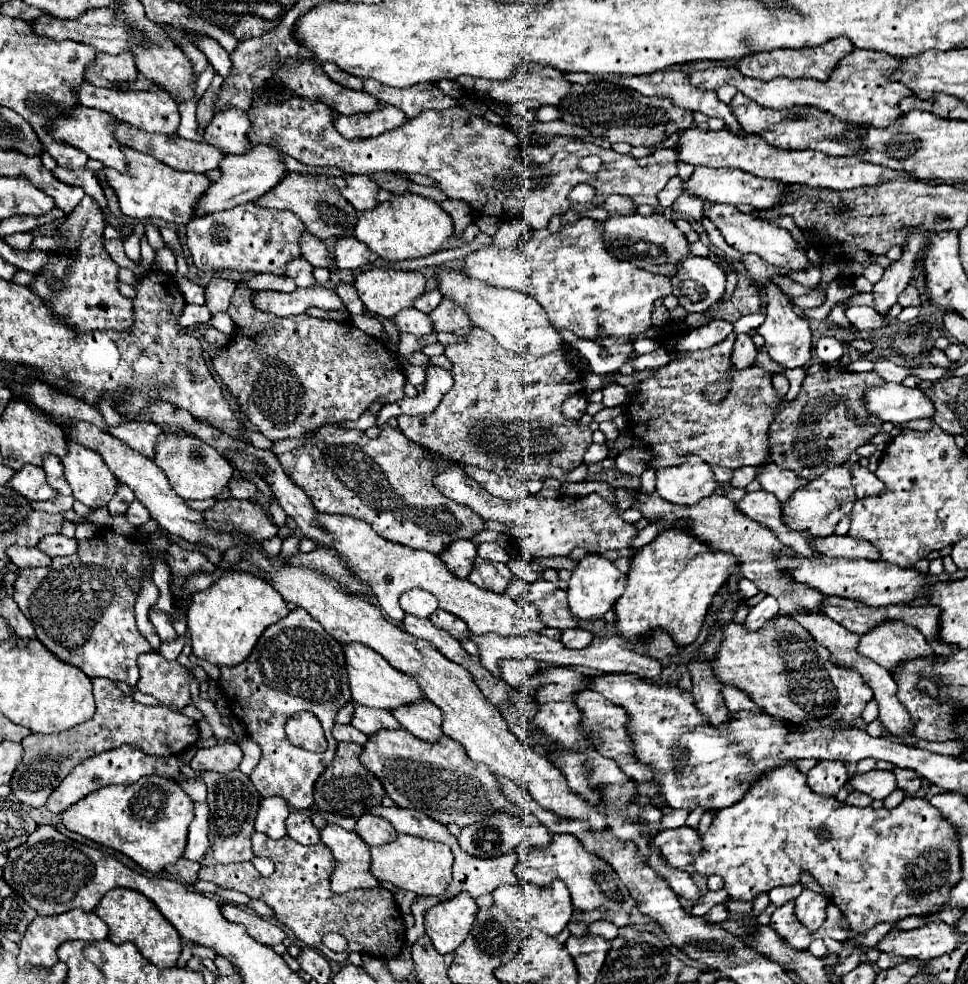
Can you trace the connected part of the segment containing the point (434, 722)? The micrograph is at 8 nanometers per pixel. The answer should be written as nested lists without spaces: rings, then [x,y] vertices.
[[[410,702],[390,710],[390,714],[416,738],[434,742],[442,736],[442,714],[432,702]]]

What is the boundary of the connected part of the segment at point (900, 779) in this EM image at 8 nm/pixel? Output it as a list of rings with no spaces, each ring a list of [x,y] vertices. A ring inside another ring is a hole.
[[[878,762],[876,768],[880,768],[880,770],[892,770],[894,776],[896,776],[898,788],[904,790],[904,792],[910,794],[910,796],[916,794],[916,792],[920,790],[920,786],[922,786],[922,780],[920,780],[920,776],[918,776],[914,770],[904,770],[904,768],[892,766],[892,764],[888,764],[888,762]]]

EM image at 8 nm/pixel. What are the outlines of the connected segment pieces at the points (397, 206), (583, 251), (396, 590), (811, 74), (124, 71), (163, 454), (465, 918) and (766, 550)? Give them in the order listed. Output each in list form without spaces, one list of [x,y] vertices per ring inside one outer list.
[[[412,192],[394,194],[388,202],[380,202],[380,206],[376,206],[374,210],[364,210],[358,216],[354,228],[354,236],[360,242],[364,242],[380,258],[390,262],[434,254],[452,234],[454,226],[450,214],[446,214],[438,202]]]
[[[582,218],[572,226],[558,230],[556,234],[548,234],[548,230],[538,230],[532,234],[532,240],[518,250],[502,250],[498,246],[486,246],[474,254],[464,258],[464,274],[470,278],[478,278],[486,284],[520,290],[532,298],[546,310],[554,328],[566,328],[574,332],[578,338],[588,338],[600,342],[602,338],[620,338],[620,336],[638,336],[644,334],[652,326],[652,310],[654,300],[664,298],[672,292],[670,278],[662,274],[652,274],[632,266],[630,262],[620,262],[612,258],[602,244],[602,224],[592,218]]]
[[[318,512],[314,518],[316,518],[314,520],[316,526],[332,534],[334,540],[332,550],[336,552],[336,556],[340,556],[346,562],[346,566],[372,588],[380,608],[392,620],[402,618],[402,610],[398,610],[400,594],[412,588],[422,588],[438,598],[440,610],[462,618],[468,624],[470,631],[478,636],[490,632],[504,634],[504,636],[522,636],[528,632],[540,632],[544,628],[544,624],[538,618],[538,610],[534,610],[534,606],[528,604],[522,608],[506,594],[482,590],[468,580],[456,580],[456,576],[446,570],[446,566],[440,562],[436,554],[428,554],[426,550],[412,550],[408,546],[388,542],[382,536],[378,536],[368,522],[358,520],[354,516]]]
[[[844,36],[832,38],[830,42],[824,42],[822,46],[816,48],[798,48],[798,50],[790,50],[790,48],[778,48],[778,50],[770,50],[770,52],[754,52],[750,56],[744,56],[738,60],[738,70],[744,76],[768,82],[772,78],[784,76],[784,78],[814,78],[814,80],[824,80],[828,78],[830,70],[834,70],[834,66],[854,50],[852,42]]]
[[[96,52],[94,62],[84,72],[84,80],[94,86],[112,88],[116,82],[130,82],[136,78],[136,72],[132,52],[122,52],[116,56]]]
[[[160,434],[156,438],[156,450],[154,450],[154,464],[166,474],[170,480],[174,492],[180,498],[192,498],[192,500],[204,500],[204,498],[216,498],[226,488],[228,480],[232,478],[232,466],[230,462],[220,456],[214,448],[200,442],[198,438],[188,436],[176,436],[176,434]]]
[[[458,894],[426,910],[424,926],[434,948],[440,954],[454,952],[466,938],[476,920],[476,902],[468,894]]]
[[[640,492],[638,498],[634,500],[632,508],[636,508],[642,514],[642,518],[646,518],[648,522],[658,520],[662,530],[674,528],[678,520],[686,520],[686,530],[694,538],[704,542],[710,550],[730,552],[736,558],[742,576],[752,580],[760,592],[774,596],[780,602],[782,612],[792,614],[792,610],[800,610],[800,608],[820,610],[820,598],[824,598],[824,594],[816,594],[814,590],[808,590],[808,586],[796,586],[796,582],[792,582],[788,576],[780,574],[780,570],[776,568],[778,552],[786,552],[786,554],[794,554],[794,552],[788,550],[788,546],[782,546],[780,540],[772,534],[772,530],[764,530],[764,526],[760,526],[758,522],[752,522],[748,516],[740,514],[734,508],[734,502],[730,502],[726,496],[712,494],[712,496],[696,502],[696,506],[672,506],[670,502],[664,502],[664,498],[660,498],[656,492],[652,492],[652,494]]]

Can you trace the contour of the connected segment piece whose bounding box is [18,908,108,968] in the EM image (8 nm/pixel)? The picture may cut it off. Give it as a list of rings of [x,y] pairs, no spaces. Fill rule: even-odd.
[[[68,910],[64,914],[58,916],[36,916],[32,920],[32,924],[28,926],[26,934],[22,936],[20,942],[20,954],[18,954],[18,964],[32,964],[32,966],[54,966],[58,962],[56,958],[56,948],[62,942],[68,940],[86,940],[86,942],[94,942],[94,940],[106,940],[108,938],[108,926],[94,914],[94,912],[84,912],[84,910]]]

